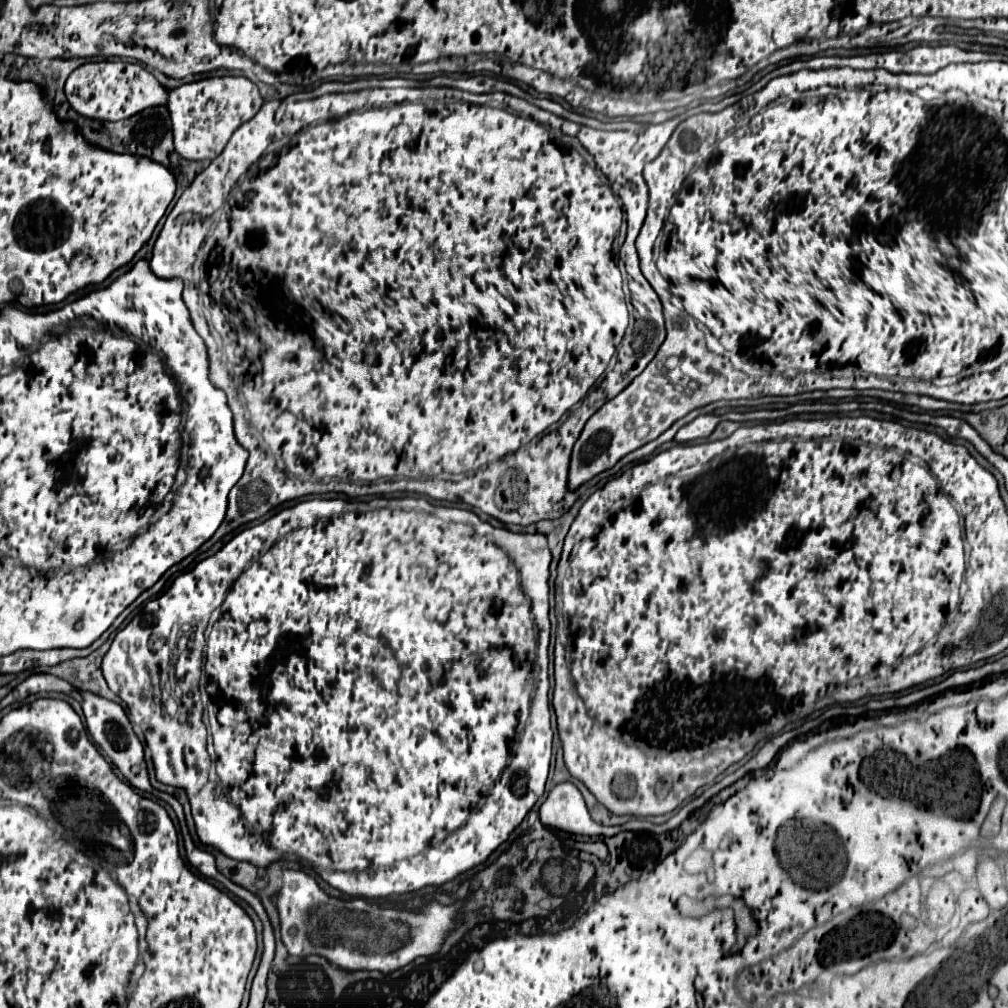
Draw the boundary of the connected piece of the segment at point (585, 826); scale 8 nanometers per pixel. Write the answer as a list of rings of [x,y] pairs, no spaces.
[[[572,782],[556,784],[550,790],[548,798],[540,806],[540,820],[544,826],[582,836],[614,836],[622,830],[632,830],[632,822],[622,826],[596,824],[588,814],[580,790]]]

